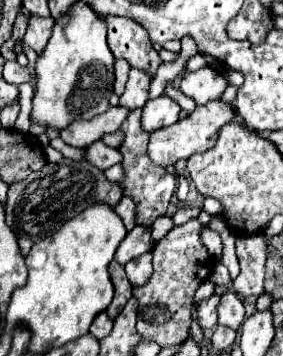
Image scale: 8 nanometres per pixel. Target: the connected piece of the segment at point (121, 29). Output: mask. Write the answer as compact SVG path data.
M106 16L104 20L108 24L108 48L114 58L124 58L132 68L154 76L162 60L152 48L148 32L130 18Z

